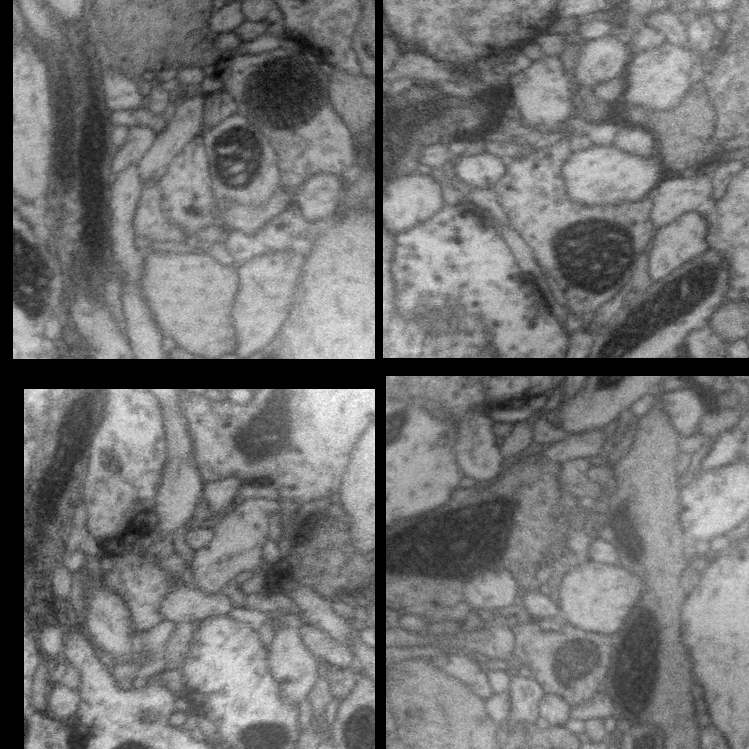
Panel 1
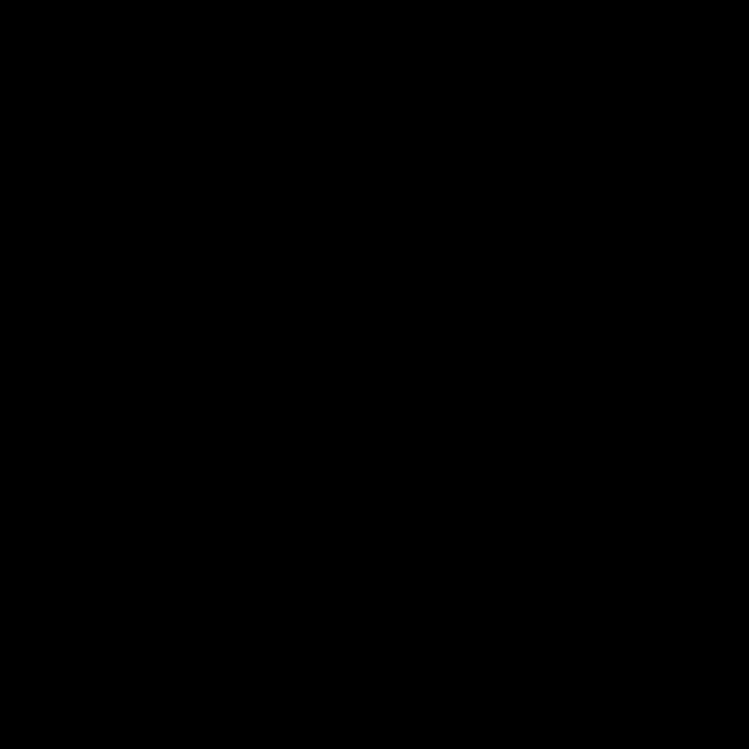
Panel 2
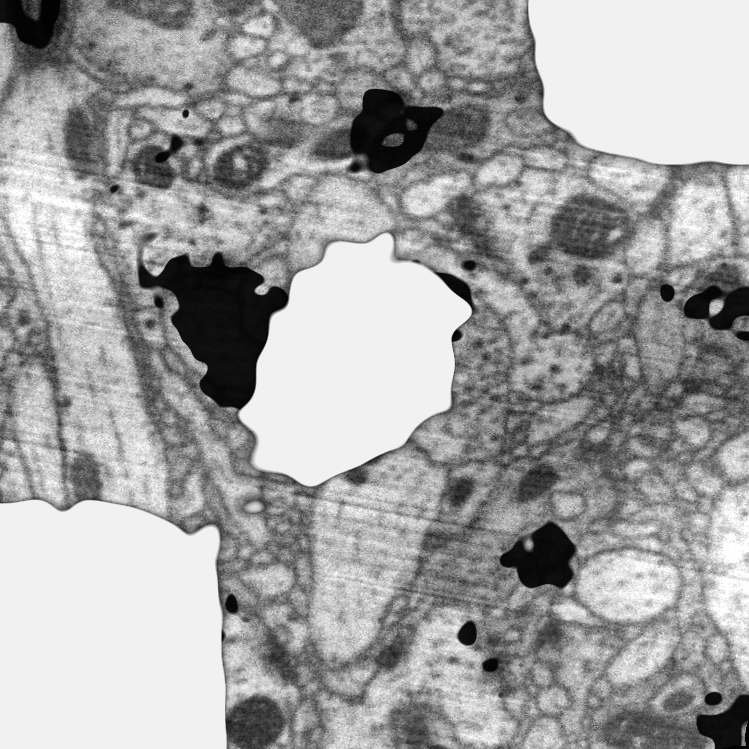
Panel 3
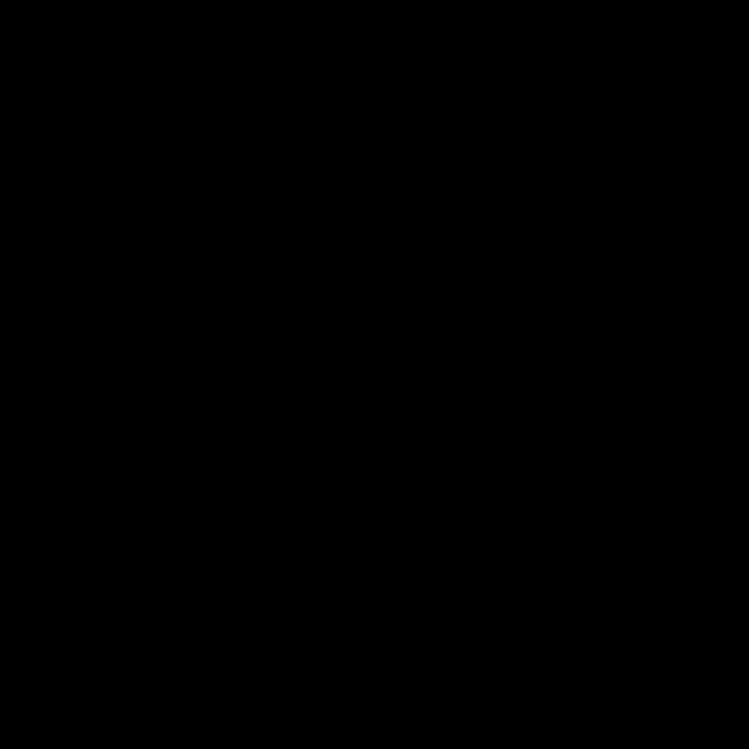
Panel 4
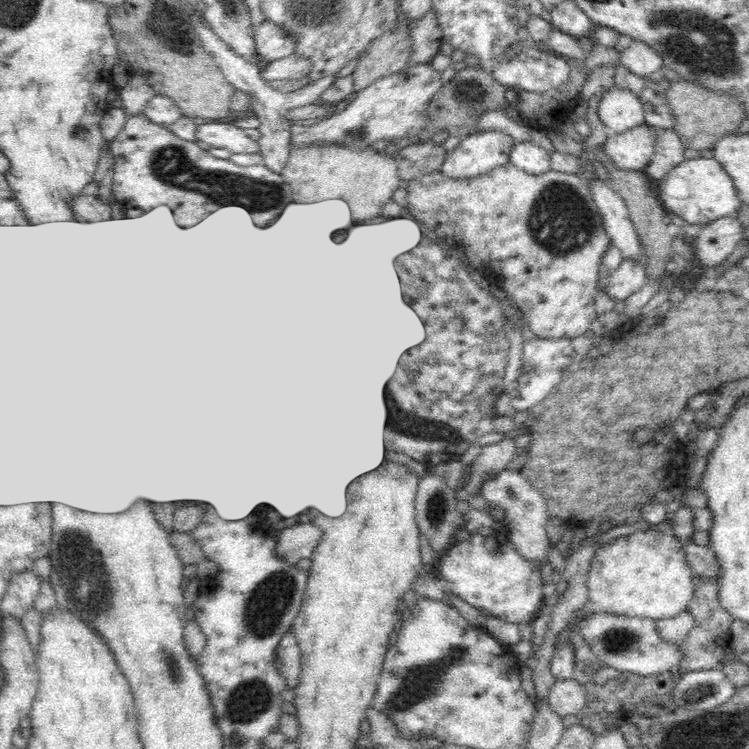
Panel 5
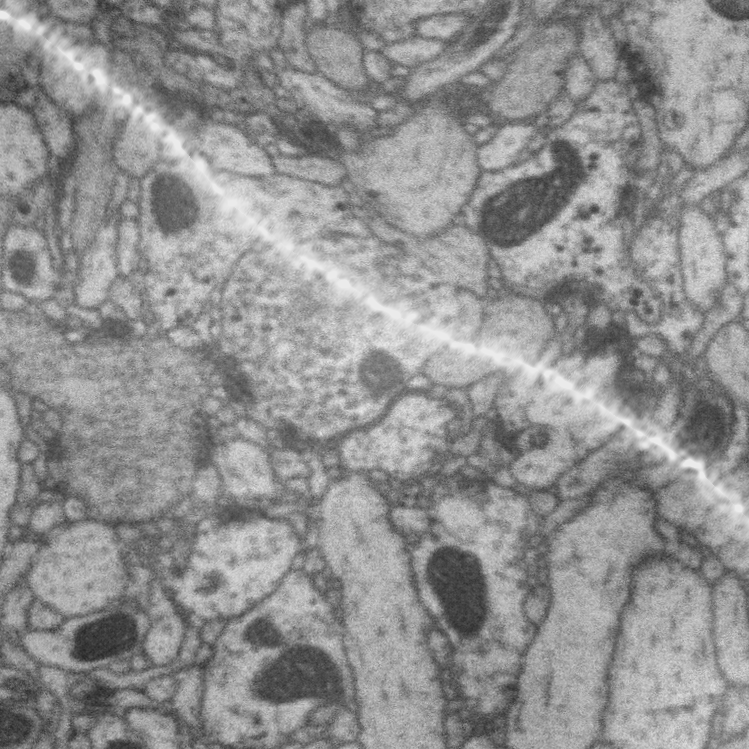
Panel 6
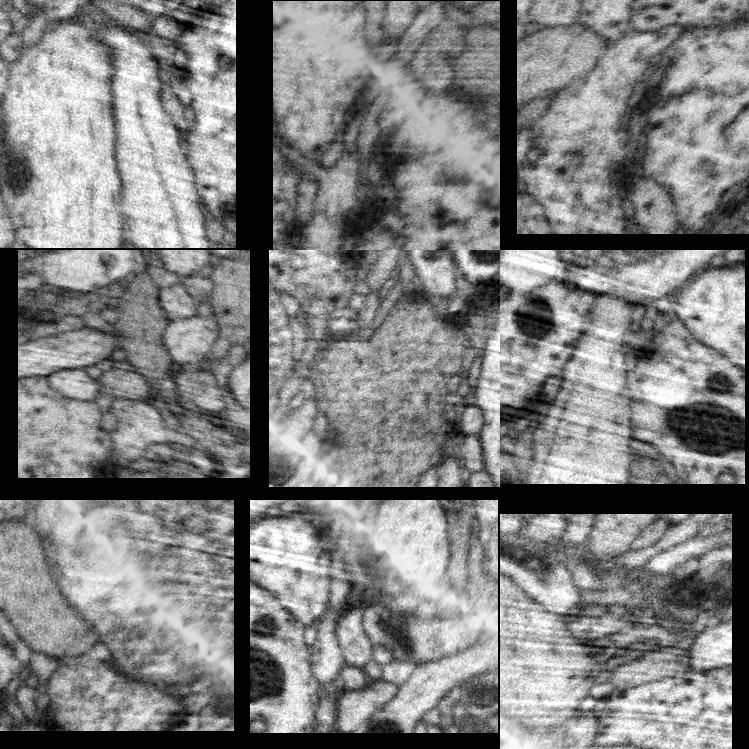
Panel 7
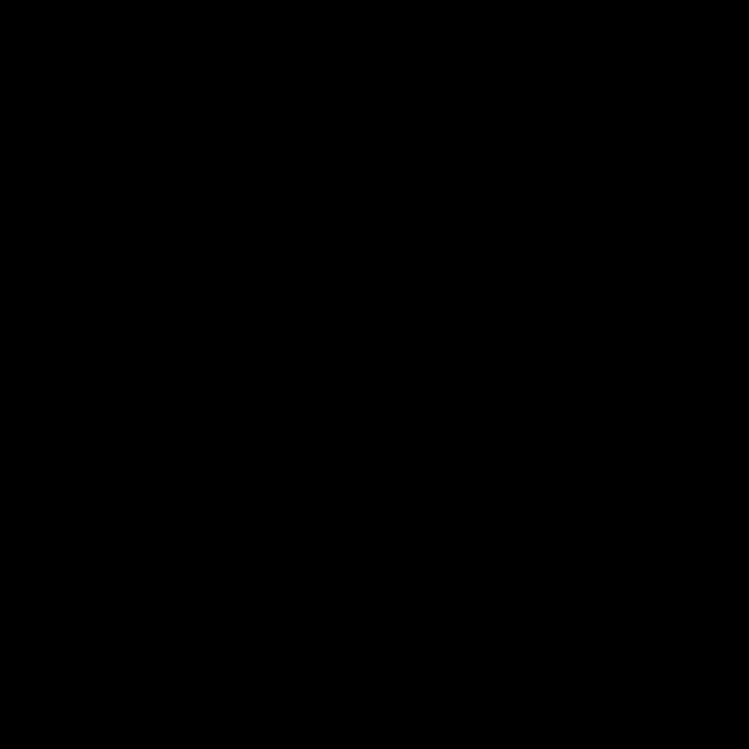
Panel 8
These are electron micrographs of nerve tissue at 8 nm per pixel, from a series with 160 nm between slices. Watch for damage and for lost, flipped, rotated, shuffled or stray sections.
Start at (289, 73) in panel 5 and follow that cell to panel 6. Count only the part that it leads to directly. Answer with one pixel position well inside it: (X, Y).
(412, 50)

